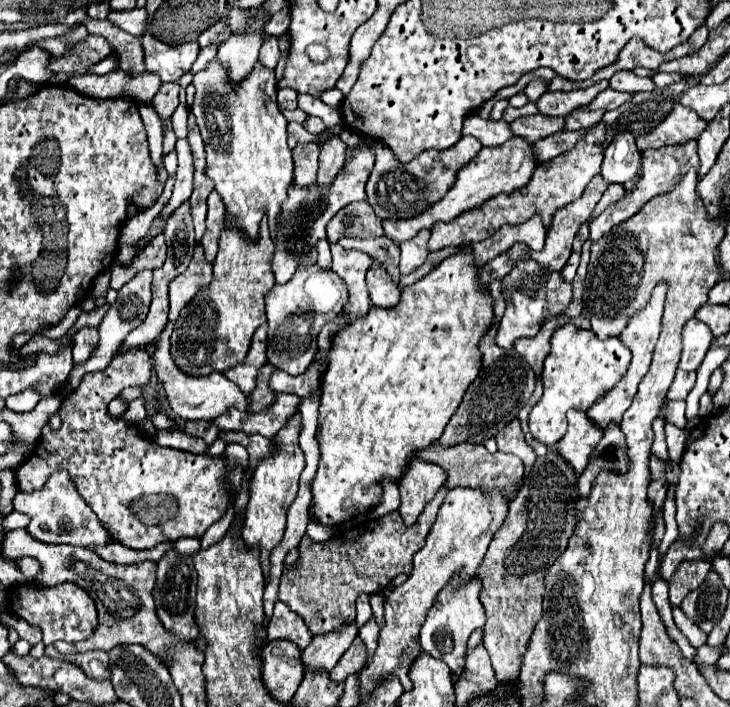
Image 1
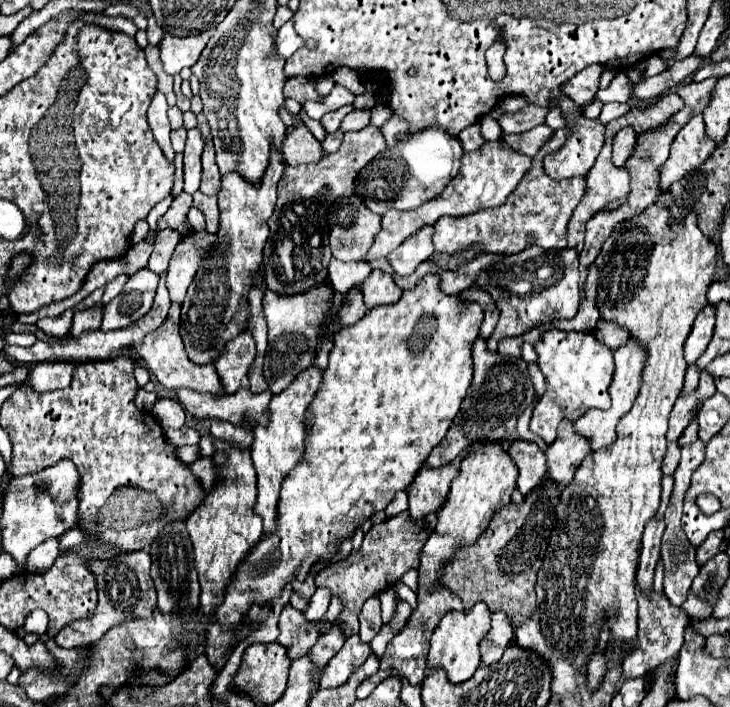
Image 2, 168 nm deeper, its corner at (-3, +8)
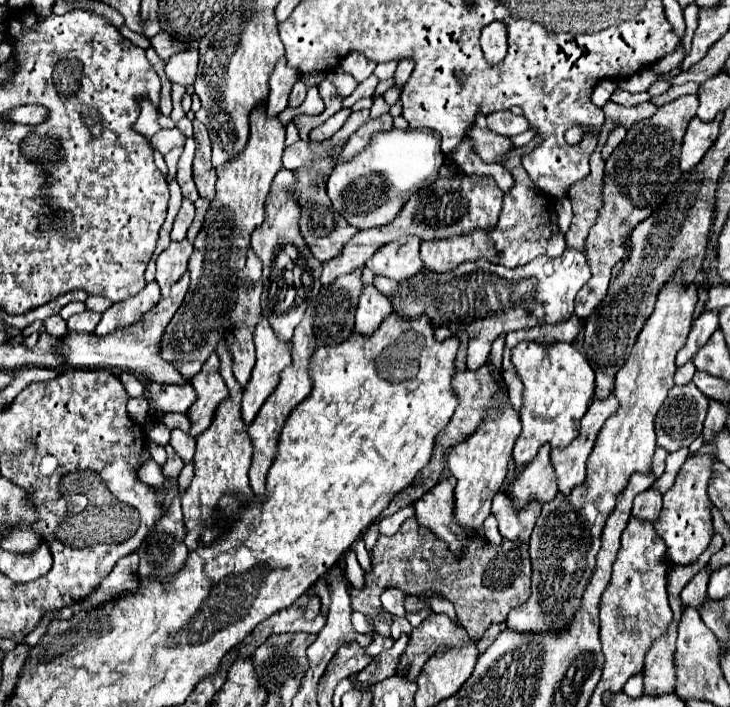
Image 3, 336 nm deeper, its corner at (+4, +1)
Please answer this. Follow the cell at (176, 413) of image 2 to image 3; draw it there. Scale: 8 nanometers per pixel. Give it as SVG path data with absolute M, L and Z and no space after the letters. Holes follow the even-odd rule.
M174 429L174 431L172 431L170 445L172 445L174 451L182 457L184 463L192 461L192 457L194 457L194 437L190 437L188 433L184 433L184 431L180 431L180 429Z

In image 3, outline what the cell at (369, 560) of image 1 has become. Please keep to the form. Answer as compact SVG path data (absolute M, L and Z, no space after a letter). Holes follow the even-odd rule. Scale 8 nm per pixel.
M416 519L402 523L400 531L392 537L380 537L372 553L372 573L366 573L366 585L362 591L352 589L352 607L364 615L370 615L375 629L384 637L390 636L391 614L383 612L380 593L386 587L398 587L410 593L424 593L430 589L440 589L440 593L454 603L460 625L466 629L472 641L492 623L506 621L512 607L518 607L530 597L530 555L528 545L504 541L500 547L490 543L482 545L474 539L464 555L456 555L440 541L432 531L422 527Z

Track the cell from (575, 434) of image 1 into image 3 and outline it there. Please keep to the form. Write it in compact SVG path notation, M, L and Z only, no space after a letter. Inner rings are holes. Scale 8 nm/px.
M550 445L540 447L538 455L524 467L524 471L510 479L502 489L510 499L516 511L522 511L532 499L548 503L556 497L556 475L550 463Z

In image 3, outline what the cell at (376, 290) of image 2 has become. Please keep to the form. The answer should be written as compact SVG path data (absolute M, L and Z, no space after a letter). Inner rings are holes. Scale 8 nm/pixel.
M366 285L356 311L356 333L372 335L374 329L390 315L388 311L392 313L388 299L374 285Z

